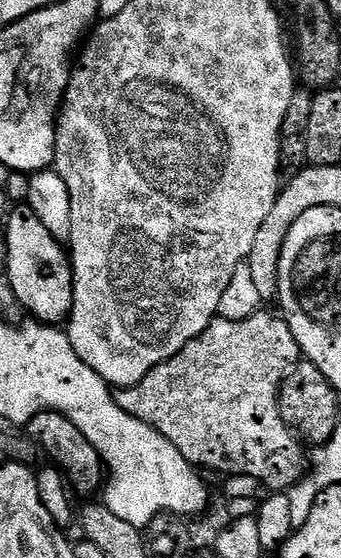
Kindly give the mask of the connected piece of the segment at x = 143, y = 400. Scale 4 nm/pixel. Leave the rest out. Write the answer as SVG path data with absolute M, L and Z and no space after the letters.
M262 310L257 315L239 322L214 318L207 326L207 330L203 330L201 336L187 342L187 346L183 346L183 350L179 350L179 354L175 354L167 362L155 366L155 370L151 370L147 374L147 378L143 378L130 388L113 388L112 393L115 403L123 410L127 410L127 414L131 414L131 418L139 418L139 422L147 422L147 426L159 430L159 434L163 434L163 438L170 440L179 450L179 454L183 454L183 458L187 458L189 463L198 469L217 471L225 476L250 476L257 480L258 485L265 487L266 484L269 490L288 490L298 480L302 479L307 468L307 456L305 460L304 454L301 453L301 448L303 449L302 441L298 440L283 422L281 407L277 398L281 395L281 384L289 375L289 371L302 359L302 354L301 347L295 342L289 325L280 315L268 316L267 312Z

